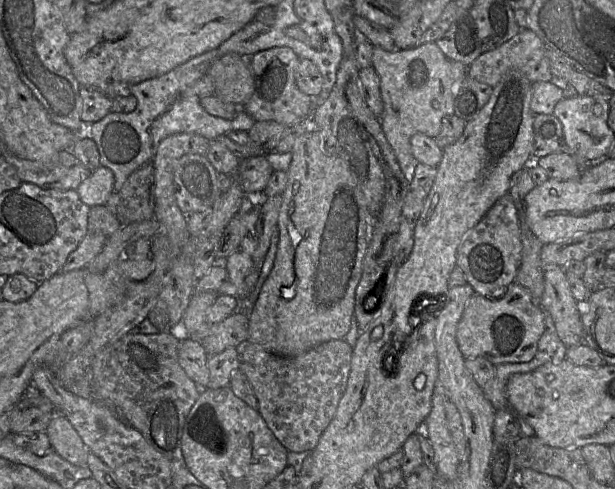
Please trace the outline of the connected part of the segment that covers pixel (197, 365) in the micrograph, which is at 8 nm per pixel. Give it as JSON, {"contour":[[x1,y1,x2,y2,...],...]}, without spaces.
{"contour":[[184,337,178,346,178,361,185,374,200,389,207,387,209,370,207,368,207,354,197,338]]}

